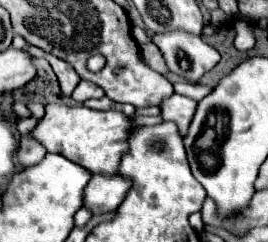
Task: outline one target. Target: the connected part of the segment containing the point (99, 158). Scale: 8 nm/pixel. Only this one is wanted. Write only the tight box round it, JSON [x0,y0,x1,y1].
[32,104,132,176]

